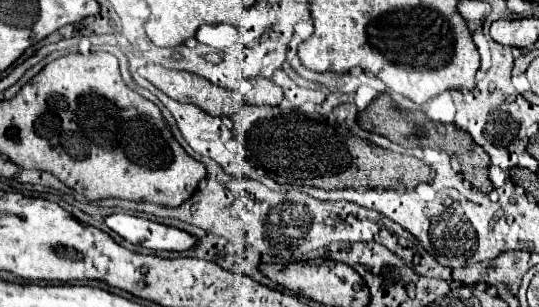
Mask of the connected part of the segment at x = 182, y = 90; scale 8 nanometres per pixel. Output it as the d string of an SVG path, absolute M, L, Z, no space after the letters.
M148 64L140 68L138 74L150 80L166 96L178 102L190 102L212 116L232 116L236 112L230 90L214 86L192 72L178 72L158 64Z

